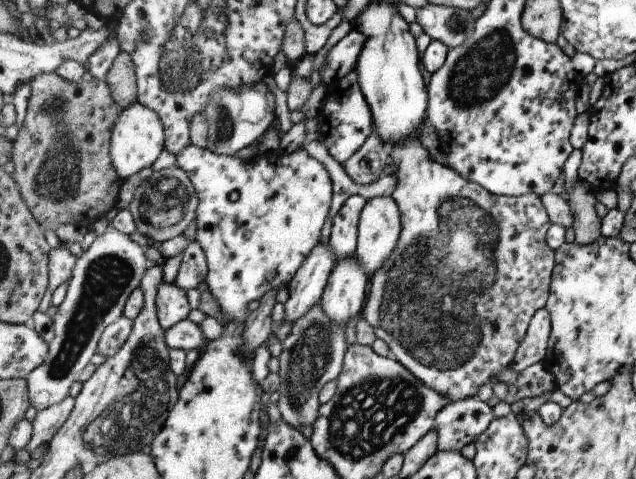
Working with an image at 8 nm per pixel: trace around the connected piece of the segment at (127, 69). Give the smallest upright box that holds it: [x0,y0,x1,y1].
[105,50,138,109]

